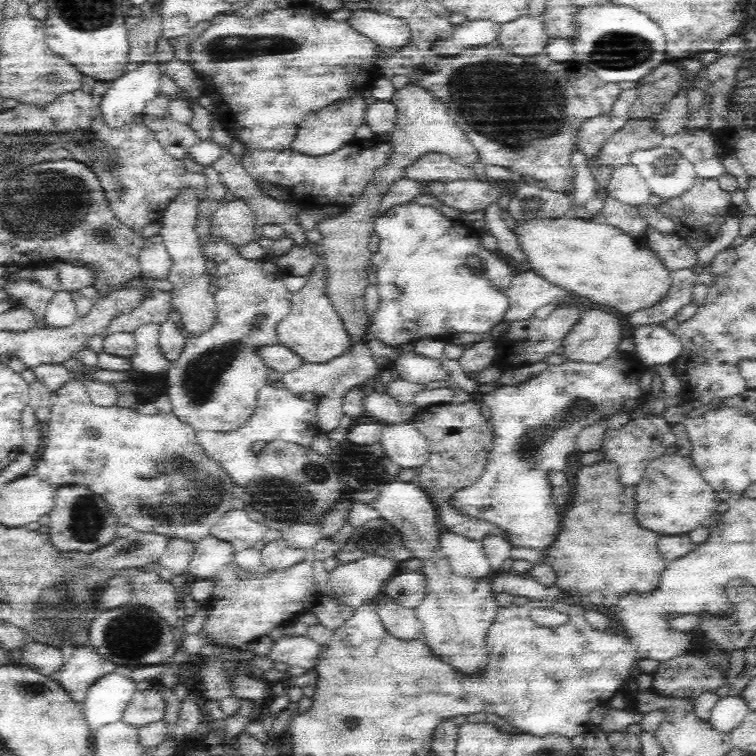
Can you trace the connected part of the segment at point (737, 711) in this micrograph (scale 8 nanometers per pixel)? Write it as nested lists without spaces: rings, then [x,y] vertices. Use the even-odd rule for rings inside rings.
[[[724,696],[712,708],[710,725],[719,732],[732,733],[746,720],[751,710],[740,696]]]

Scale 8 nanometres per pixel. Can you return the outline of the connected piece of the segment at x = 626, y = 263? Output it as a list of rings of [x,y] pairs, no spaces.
[[[564,217],[517,225],[514,231],[528,255],[531,271],[535,271],[552,285],[567,290],[576,298],[588,298],[594,304],[609,306],[616,312],[630,315],[638,310],[658,306],[664,298],[668,298],[667,294],[672,288],[672,270],[668,269],[664,260],[643,239],[632,237],[631,233],[624,232],[622,228],[600,224],[594,220]]]

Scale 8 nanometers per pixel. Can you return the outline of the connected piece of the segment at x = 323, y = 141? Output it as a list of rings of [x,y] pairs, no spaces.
[[[360,96],[309,114],[297,128],[296,136],[292,141],[292,150],[308,156],[322,156],[336,152],[354,140],[357,128],[364,122],[367,107]]]

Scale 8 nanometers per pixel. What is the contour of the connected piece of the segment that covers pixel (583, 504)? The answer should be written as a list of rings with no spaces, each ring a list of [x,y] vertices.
[[[606,460],[584,465],[575,476],[572,504],[564,511],[556,540],[544,551],[542,559],[555,570],[556,584],[598,606],[616,607],[628,595],[652,594],[668,564],[656,548],[658,536],[644,528],[634,528],[638,526],[634,518],[634,490],[620,486],[616,465]]]

